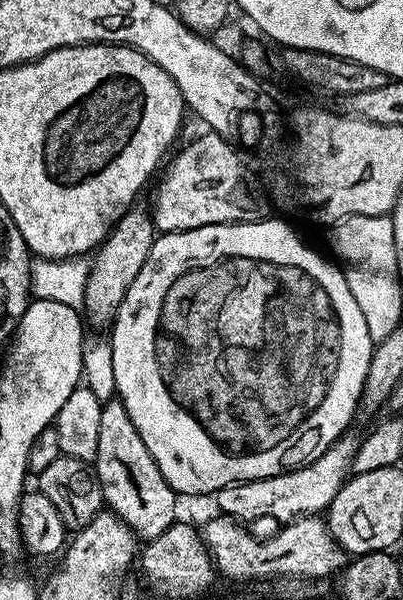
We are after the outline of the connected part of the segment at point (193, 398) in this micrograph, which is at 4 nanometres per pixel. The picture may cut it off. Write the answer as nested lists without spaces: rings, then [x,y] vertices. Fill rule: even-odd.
[[[266,217],[256,223],[220,223],[190,231],[166,231],[154,238],[151,253],[147,257],[143,269],[139,269],[139,277],[135,277],[135,281],[131,281],[131,289],[127,289],[127,293],[119,305],[119,313],[113,319],[111,342],[113,344],[113,360],[115,361],[116,398],[120,399],[121,404],[127,409],[127,413],[131,413],[131,421],[135,421],[135,429],[139,429],[139,437],[143,437],[143,445],[147,445],[147,449],[151,453],[151,457],[155,457],[167,485],[171,485],[171,489],[177,492],[178,496],[212,496],[219,489],[230,487],[233,483],[250,483],[252,479],[266,479],[281,475],[285,471],[308,467],[316,459],[323,457],[325,450],[350,430],[349,422],[352,421],[357,407],[359,408],[361,394],[365,391],[365,378],[369,372],[375,345],[371,341],[371,333],[367,333],[367,321],[363,321],[363,309],[359,309],[355,297],[351,297],[351,289],[345,280],[344,270],[332,258],[330,259],[324,259],[311,244],[304,243],[300,233],[295,228],[288,227],[283,220],[272,219],[272,217]]]

